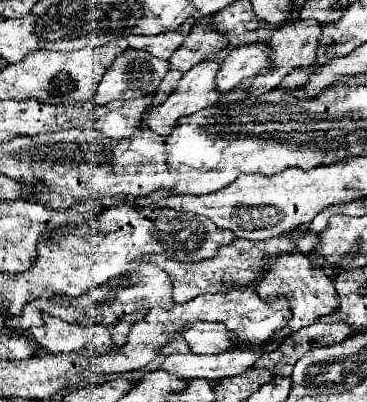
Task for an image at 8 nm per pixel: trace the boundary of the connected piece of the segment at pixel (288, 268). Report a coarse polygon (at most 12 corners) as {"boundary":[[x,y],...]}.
{"boundary":[[301,252],[265,258],[255,292],[289,296],[291,318],[265,350],[337,310],[333,280]]}

